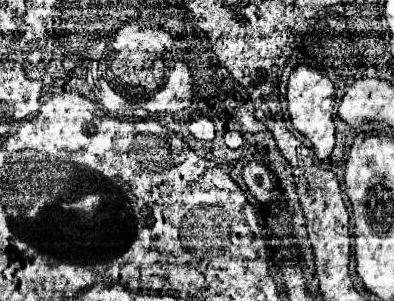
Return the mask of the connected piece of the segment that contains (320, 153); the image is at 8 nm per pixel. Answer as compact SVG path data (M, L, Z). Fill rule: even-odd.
M297 65L297 69L289 77L287 89L287 111L293 127L311 141L311 147L319 161L325 161L335 147L335 127L333 127L333 83L317 69L307 65Z

